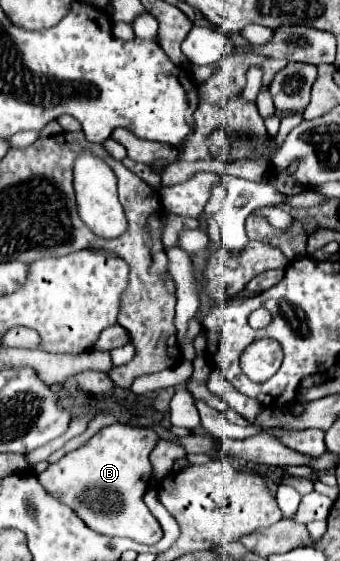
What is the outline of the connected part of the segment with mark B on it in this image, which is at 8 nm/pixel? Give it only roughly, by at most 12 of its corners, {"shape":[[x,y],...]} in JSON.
{"shape":[[107,425],[39,475],[91,529],[153,545],[147,427]]}

